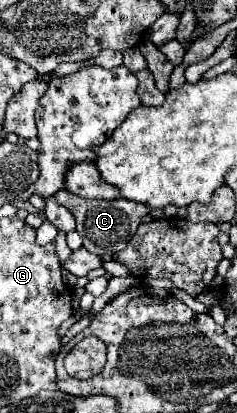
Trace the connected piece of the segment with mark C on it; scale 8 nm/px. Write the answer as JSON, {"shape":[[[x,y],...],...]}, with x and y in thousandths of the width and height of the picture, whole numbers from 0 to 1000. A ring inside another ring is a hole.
{"shape":[[[257,458],[249,467],[224,472],[241,492],[257,492],[266,501],[283,501],[316,530],[325,530],[325,564],[350,579],[350,598],[401,617],[477,617],[502,613],[502,603],[527,603],[536,588],[553,584],[553,574],[570,569],[595,525],[629,521],[637,506],[620,506],[620,496],[586,496],[578,487],[536,487],[519,477],[502,482],[468,482],[468,487],[435,487],[435,482],[350,482],[333,472],[291,467],[283,458]]]}

